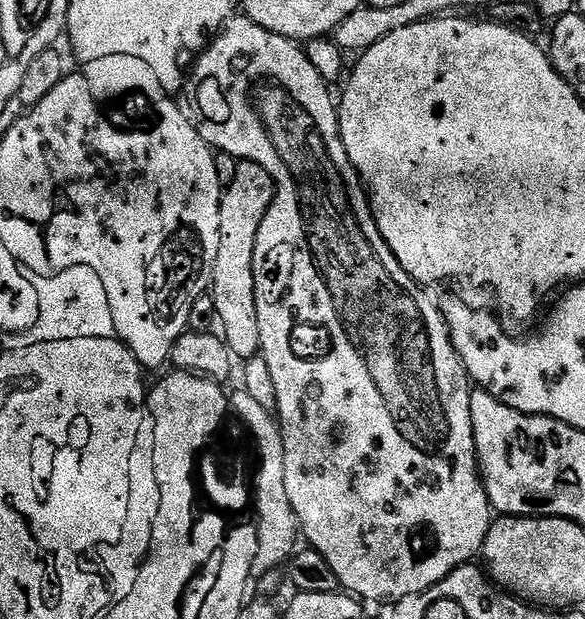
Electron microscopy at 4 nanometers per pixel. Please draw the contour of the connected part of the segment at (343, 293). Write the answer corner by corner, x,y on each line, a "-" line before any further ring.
234,17
221,28
219,34
210,42
209,46
197,55
187,75
187,91
189,89
189,95
193,98
193,107
197,110
198,116
196,115
196,118
199,120
200,133
209,142
209,146
216,149
220,154
230,155
230,157
238,161
254,163
263,169
267,169
267,173
273,182
273,203
267,209
267,217
263,217
263,225
259,225
259,237
255,241
255,261
253,262
253,272
255,273
255,309
257,310
259,341
261,342
259,355
260,358
267,361
267,369
271,373
271,378
275,384
275,395
277,397
275,418
281,425
281,436
283,437
283,469
287,477
287,501
291,501
292,514
294,516
297,515
298,524
296,523
296,526
299,528
299,531
299,526
301,526
301,531
305,534
306,541
309,542
306,544
312,550
317,551
323,557
324,561
327,561
332,573
335,573
338,584
348,594
361,601
366,601
365,599
390,599
390,601
396,601
406,599
412,595
418,595
427,589
431,589
436,583
446,579
457,567
464,567
470,561
476,560
480,556
481,546
485,544
489,526
492,525
495,518
495,512
489,505
489,498
485,492
485,484
481,482
477,465
477,450
475,449
475,441
473,440
473,414
471,413
471,397
473,396
471,380
469,374
465,372
463,361
455,353
453,342
449,336
449,326
445,324
445,316
442,315
440,306
436,302
433,304
431,300
425,297
424,293
421,292
424,291
422,284
415,282
406,273
403,265
399,265
395,253
391,253
387,241
383,241
383,237
377,228
377,222
373,220
373,213
369,210
367,196
362,184
357,178
356,171
353,169
353,162
349,159
345,142
341,136
339,107
335,102
335,95
329,92
332,91
330,84
326,83
323,76
319,73
319,69
315,69
315,65
311,65
308,54
302,48
300,51
297,47
300,46
294,40
283,37
279,33
271,33
267,29
255,25
255,21
244,17

